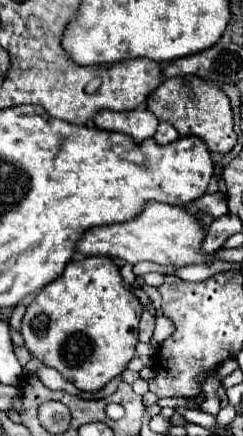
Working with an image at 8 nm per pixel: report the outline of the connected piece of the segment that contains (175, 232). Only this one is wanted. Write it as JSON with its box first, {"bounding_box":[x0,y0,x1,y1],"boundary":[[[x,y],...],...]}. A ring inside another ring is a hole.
{"bounding_box":[76,202,206,266],"boundary":[[[146,202],[142,212],[134,220],[118,222],[118,224],[106,224],[86,230],[78,242],[76,250],[82,256],[110,256],[110,258],[122,258],[130,264],[150,260],[156,264],[176,264],[176,266],[188,266],[188,264],[202,264],[206,254],[200,250],[204,240],[202,226],[194,214],[188,214],[184,208],[160,204],[160,202]]]}

